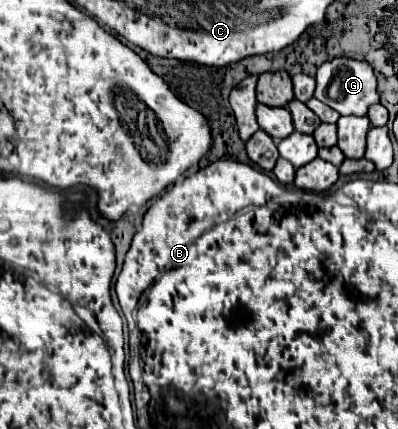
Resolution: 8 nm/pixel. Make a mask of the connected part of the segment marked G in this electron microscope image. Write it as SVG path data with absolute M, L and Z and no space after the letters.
M333 58L319 66L315 80L317 80L315 98L331 106L333 110L337 110L341 116L347 116L347 114L365 116L367 108L379 102L379 94L375 90L377 80L375 80L373 68L367 62L359 62L351 58Z

